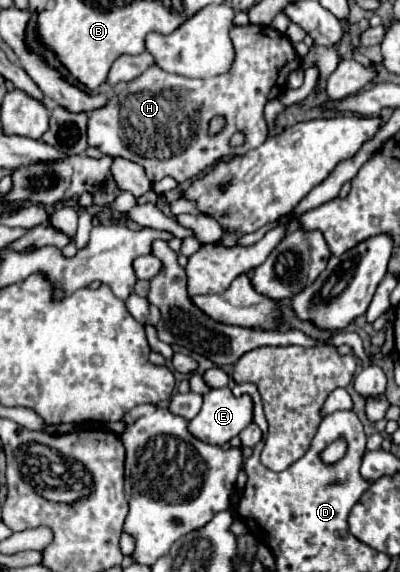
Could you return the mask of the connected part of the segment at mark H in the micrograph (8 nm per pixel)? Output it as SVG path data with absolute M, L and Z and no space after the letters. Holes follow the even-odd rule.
M251 23L233 27L231 41L235 47L235 61L223 75L189 79L167 73L153 63L153 67L139 79L133 79L133 83L117 83L109 103L97 111L89 111L89 147L97 147L103 155L123 157L141 165L153 183L167 175L185 183L221 159L243 155L259 147L269 137L263 109L271 99L285 93L287 77L301 67L301 57L295 53L287 35L267 25ZM215 117L223 117L225 127L209 135L209 123ZM235 131L245 133L245 145L229 145L229 137Z

